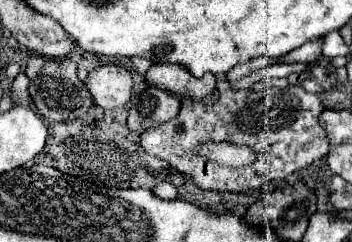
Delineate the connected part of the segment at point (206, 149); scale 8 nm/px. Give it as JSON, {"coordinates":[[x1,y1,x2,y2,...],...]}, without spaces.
{"coordinates":[[204,144,200,148,200,154,208,156,214,162,226,164,226,166,244,166,250,164,256,156,246,146,232,146,232,144]]}

